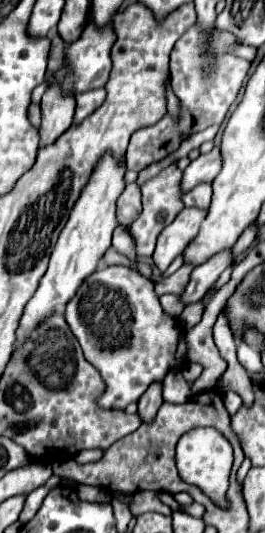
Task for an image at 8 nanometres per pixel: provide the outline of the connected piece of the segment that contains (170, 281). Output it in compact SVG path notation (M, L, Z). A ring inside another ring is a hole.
M182 265L180 267L180 273L174 273L174 275L168 275L164 277L160 283L154 285L154 290L158 296L164 295L164 293L174 293L174 295L182 295L188 281L190 281L190 273L194 271L194 265Z

